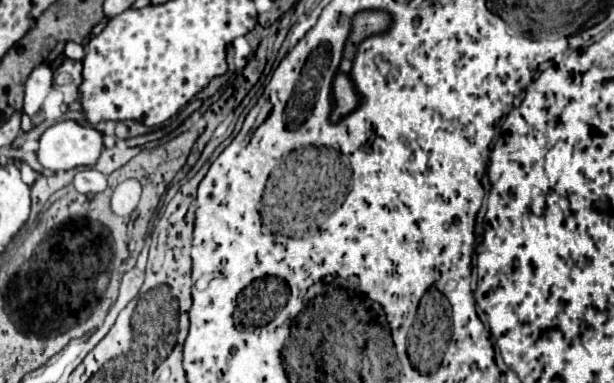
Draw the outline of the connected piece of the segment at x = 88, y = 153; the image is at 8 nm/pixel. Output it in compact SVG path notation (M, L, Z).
M64 120L50 126L38 142L38 162L52 172L76 166L94 166L104 146L98 130L82 126L76 120Z

